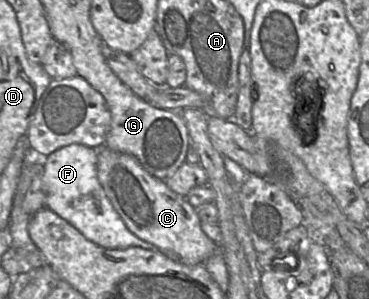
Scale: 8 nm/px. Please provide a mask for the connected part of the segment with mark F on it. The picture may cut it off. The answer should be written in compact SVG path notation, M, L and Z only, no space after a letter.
M82 144L62 147L43 158L43 184L46 204L61 218L79 230L90 241L110 249L140 247L156 250L156 247L133 234L108 199L98 180L98 151Z

